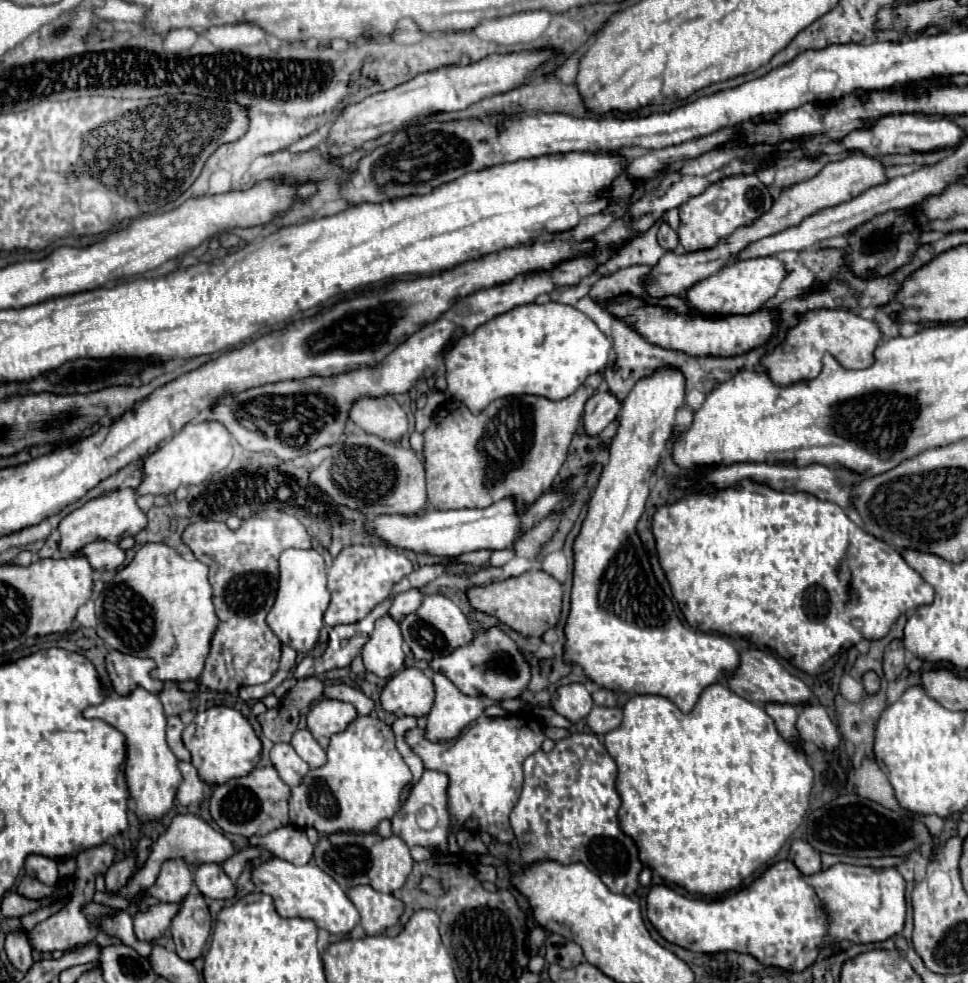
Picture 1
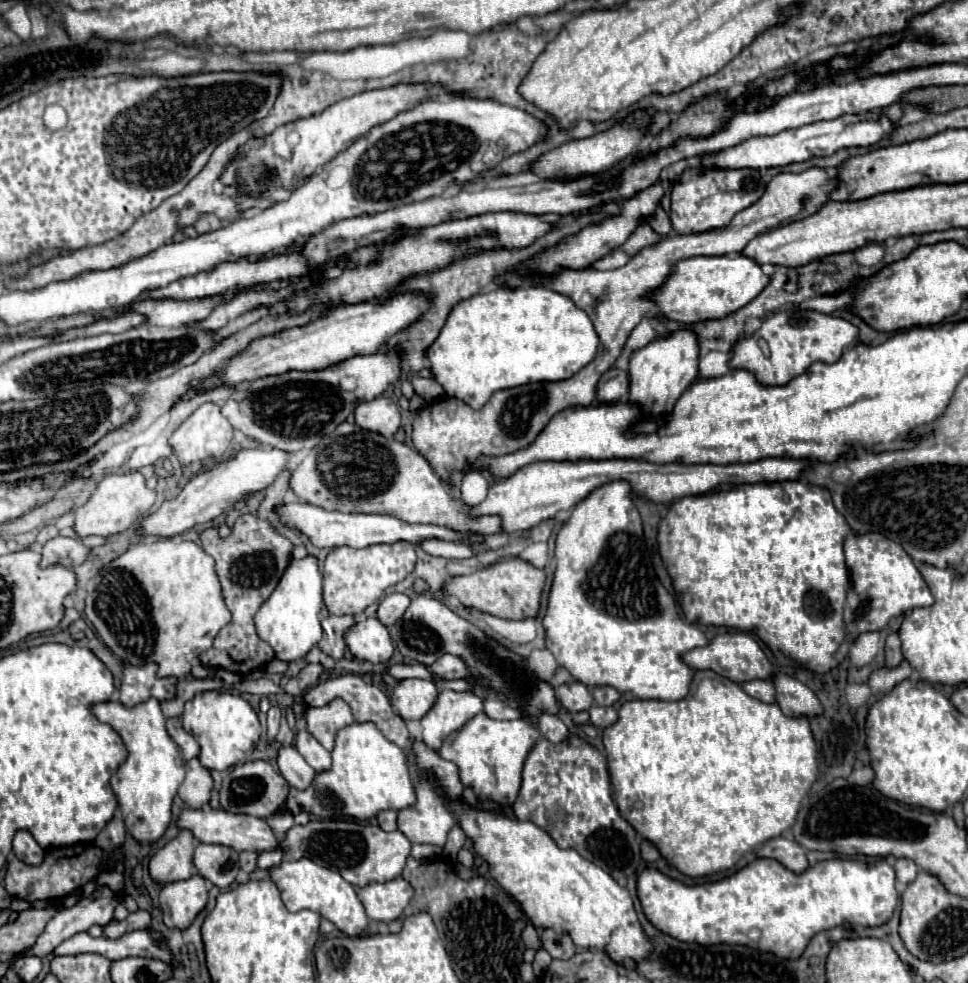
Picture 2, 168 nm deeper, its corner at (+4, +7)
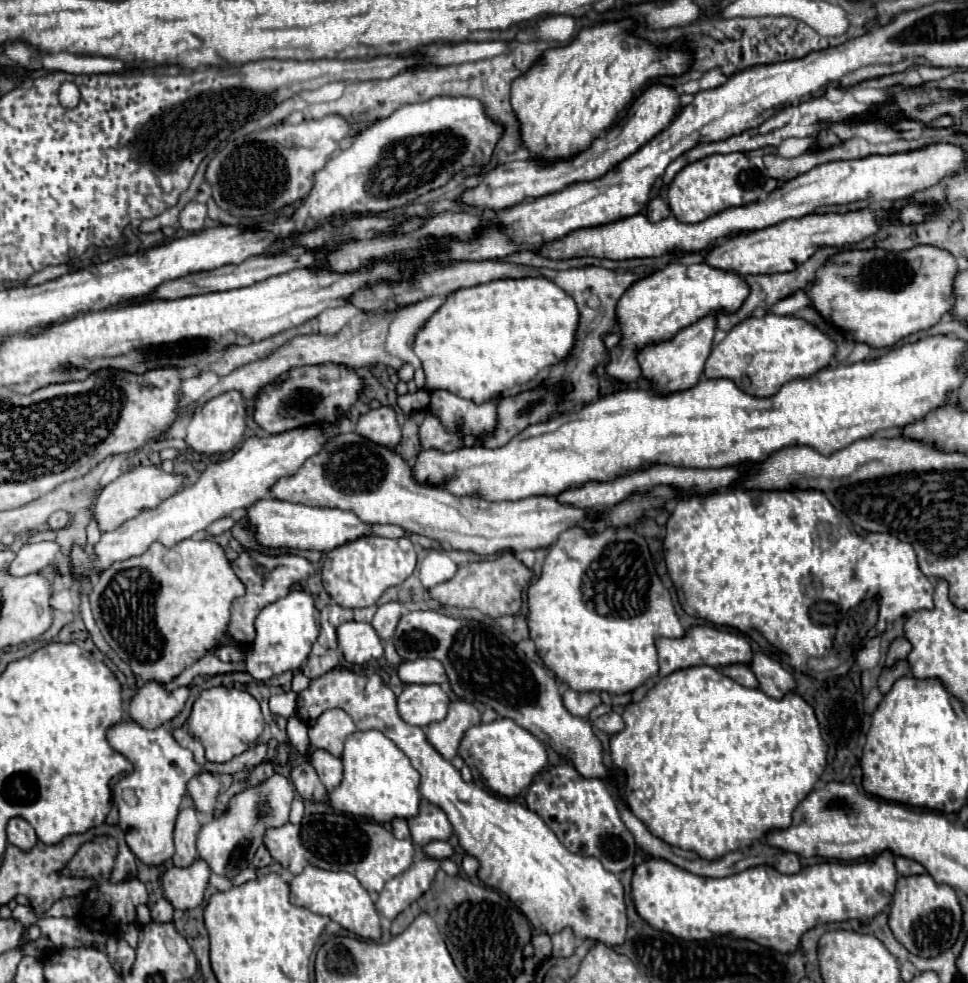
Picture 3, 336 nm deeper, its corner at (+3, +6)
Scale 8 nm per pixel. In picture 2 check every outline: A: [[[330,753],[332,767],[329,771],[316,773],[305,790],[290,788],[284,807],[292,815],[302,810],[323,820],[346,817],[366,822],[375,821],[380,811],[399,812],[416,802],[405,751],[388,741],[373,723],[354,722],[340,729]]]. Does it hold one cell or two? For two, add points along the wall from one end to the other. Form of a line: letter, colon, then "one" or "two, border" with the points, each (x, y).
A: one

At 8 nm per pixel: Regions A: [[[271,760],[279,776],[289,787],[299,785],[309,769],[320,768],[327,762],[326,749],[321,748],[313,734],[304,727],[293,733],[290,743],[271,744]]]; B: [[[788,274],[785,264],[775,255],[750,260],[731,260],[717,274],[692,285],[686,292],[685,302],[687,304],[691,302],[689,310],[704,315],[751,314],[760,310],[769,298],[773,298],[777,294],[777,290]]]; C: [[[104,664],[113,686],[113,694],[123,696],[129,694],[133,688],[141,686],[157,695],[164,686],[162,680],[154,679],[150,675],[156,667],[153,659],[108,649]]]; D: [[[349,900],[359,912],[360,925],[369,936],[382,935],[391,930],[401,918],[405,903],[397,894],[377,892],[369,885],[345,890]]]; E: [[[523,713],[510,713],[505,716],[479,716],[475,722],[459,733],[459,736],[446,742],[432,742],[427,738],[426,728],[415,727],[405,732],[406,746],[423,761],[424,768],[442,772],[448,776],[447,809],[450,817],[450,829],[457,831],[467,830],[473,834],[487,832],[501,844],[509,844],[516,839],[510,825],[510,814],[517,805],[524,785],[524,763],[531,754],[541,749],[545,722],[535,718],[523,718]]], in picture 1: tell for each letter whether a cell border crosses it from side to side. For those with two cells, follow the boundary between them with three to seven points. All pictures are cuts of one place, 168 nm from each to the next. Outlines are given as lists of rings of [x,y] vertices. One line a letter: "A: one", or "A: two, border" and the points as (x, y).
A: two, border (290, 742), (294, 751), (310, 768)
B: one
C: one
D: one
E: one

